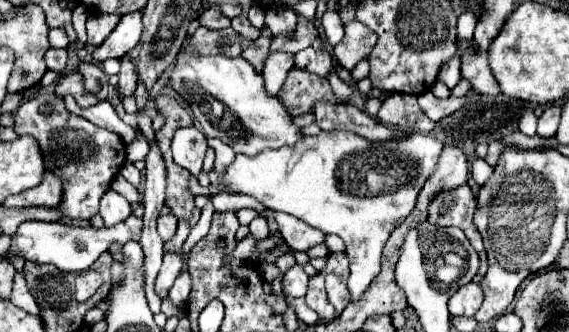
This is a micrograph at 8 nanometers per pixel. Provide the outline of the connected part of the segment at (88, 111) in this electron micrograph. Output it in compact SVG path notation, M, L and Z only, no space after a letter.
M66 96L64 102L66 102L66 108L68 108L70 112L76 112L76 116L84 116L84 118L88 118L92 124L102 126L102 128L108 128L108 130L120 134L126 144L130 144L130 142L134 140L136 130L134 130L132 126L124 124L124 122L118 118L118 114L114 112L114 108L112 108L110 102L104 100L104 102L100 102L100 104L92 106L92 108L80 108L72 96Z

